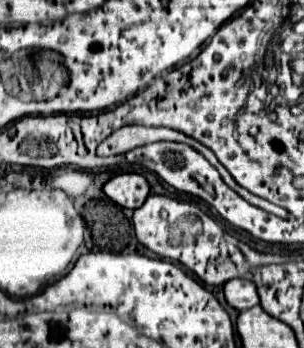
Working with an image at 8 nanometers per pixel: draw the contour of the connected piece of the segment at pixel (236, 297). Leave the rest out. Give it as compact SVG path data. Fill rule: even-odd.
M233 278L223 288L227 304L237 310L247 310L259 304L259 294L253 280L247 278Z

